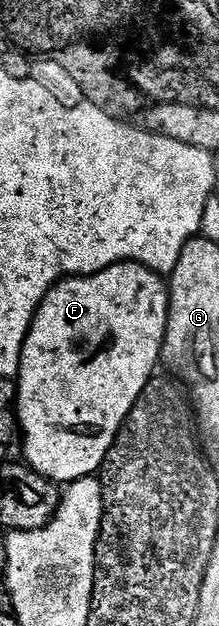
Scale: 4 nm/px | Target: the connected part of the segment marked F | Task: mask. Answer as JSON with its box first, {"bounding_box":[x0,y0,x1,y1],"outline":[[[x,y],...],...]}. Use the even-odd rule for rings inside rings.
{"bounding_box":[17,261,171,483],"outline":[[[119,261],[116,265],[102,269],[100,273],[90,273],[88,277],[67,277],[57,282],[43,296],[43,302],[39,305],[39,310],[35,312],[34,319],[31,320],[31,326],[23,344],[17,378],[17,412],[21,441],[23,437],[24,458],[22,457],[22,460],[36,473],[46,477],[48,481],[70,483],[98,474],[99,470],[103,468],[103,460],[109,447],[115,442],[119,428],[123,426],[124,419],[129,415],[129,411],[141,395],[141,391],[146,387],[148,381],[152,380],[153,374],[156,372],[156,370],[154,371],[155,364],[157,366],[160,364],[163,340],[167,330],[167,312],[170,306],[171,294],[168,282],[160,274],[136,261]]]}

